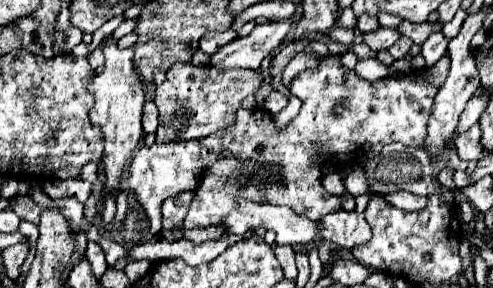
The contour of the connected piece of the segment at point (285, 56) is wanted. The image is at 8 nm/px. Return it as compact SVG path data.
M300 38L300 40L294 40L294 42L282 46L282 48L274 54L274 58L272 58L272 62L270 62L270 76L272 76L272 88L274 88L274 90L280 90L284 95L290 93L289 89L282 84L282 72L284 72L284 68L288 66L288 62L290 62L298 52L304 52L312 42L314 42L312 38Z

